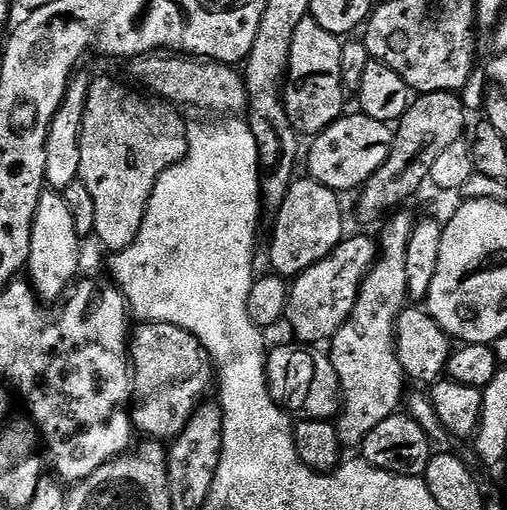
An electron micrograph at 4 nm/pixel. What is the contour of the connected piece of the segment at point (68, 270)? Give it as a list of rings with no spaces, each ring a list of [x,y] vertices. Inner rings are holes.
[[[53,189],[43,190],[40,205],[36,205],[36,217],[32,221],[30,252],[26,262],[28,282],[39,300],[61,300],[74,286],[80,275],[78,270],[82,267],[82,243],[76,233],[76,224],[72,222],[65,194]]]

